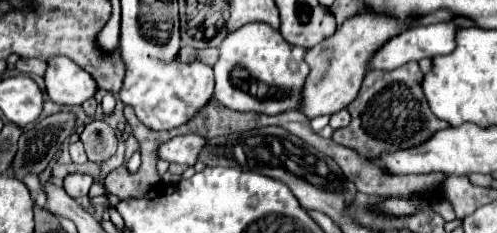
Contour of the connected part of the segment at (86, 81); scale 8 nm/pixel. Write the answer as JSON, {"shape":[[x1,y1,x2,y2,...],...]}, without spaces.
{"shape":[[53,57,47,61,49,69,45,73,45,87,51,101,59,105,83,105,87,99,95,97,97,83,93,75,83,71,67,57]]}

